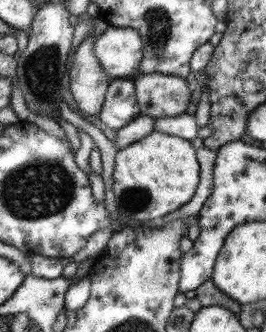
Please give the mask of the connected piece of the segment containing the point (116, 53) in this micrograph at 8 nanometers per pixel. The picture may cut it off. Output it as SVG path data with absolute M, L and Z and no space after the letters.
M109 26L97 40L94 54L111 79L128 79L137 74L145 47L144 38L137 30Z

